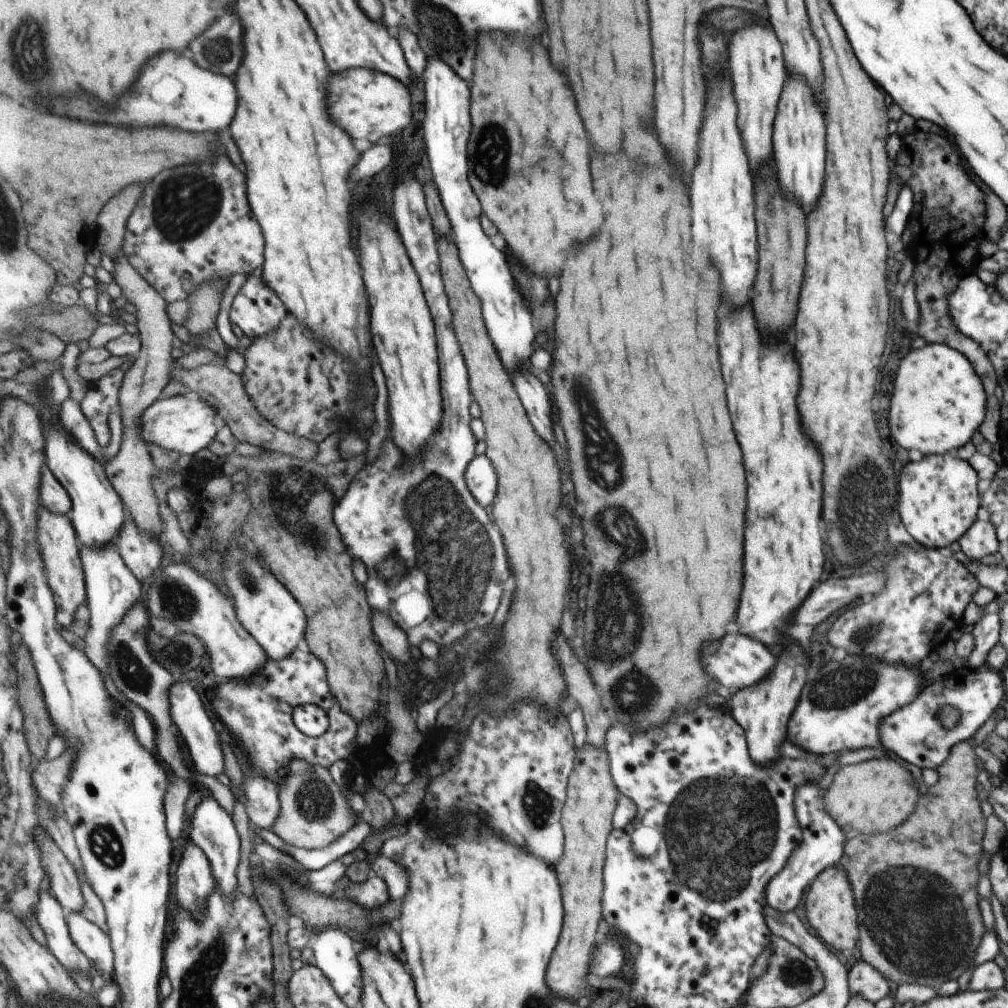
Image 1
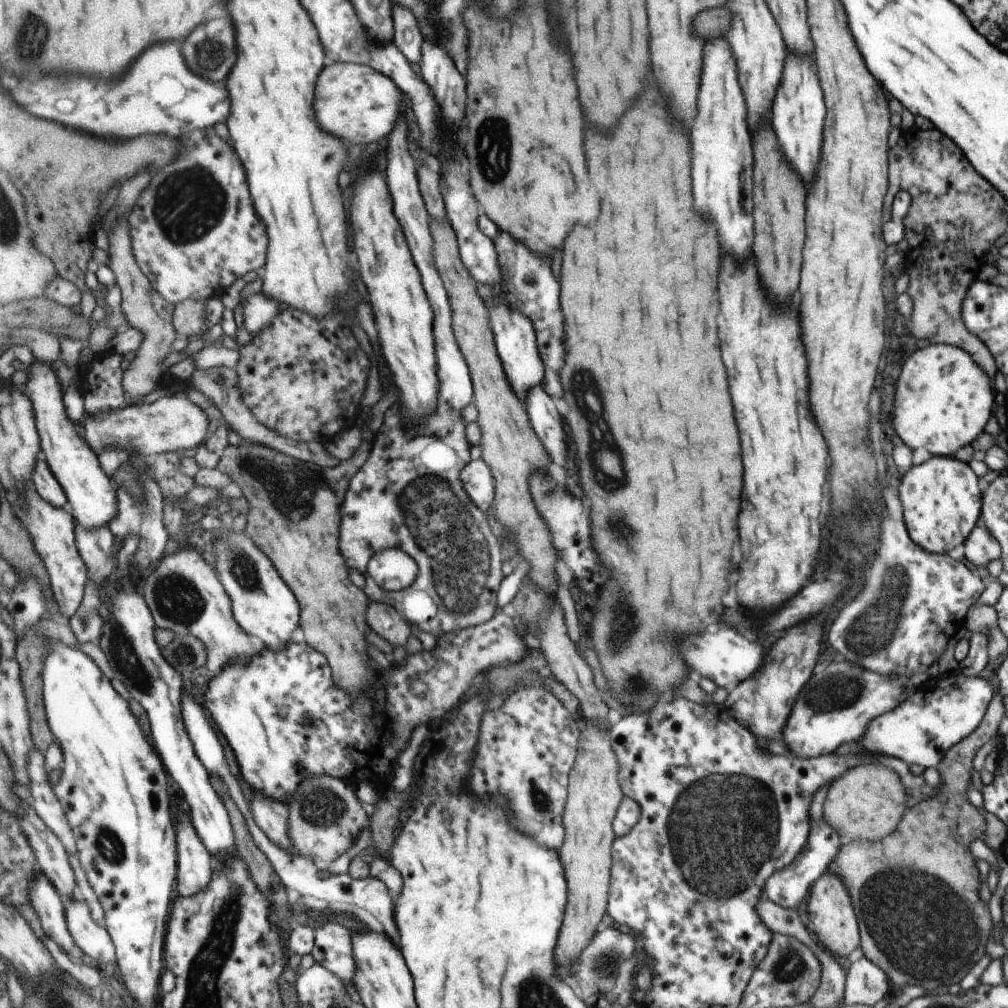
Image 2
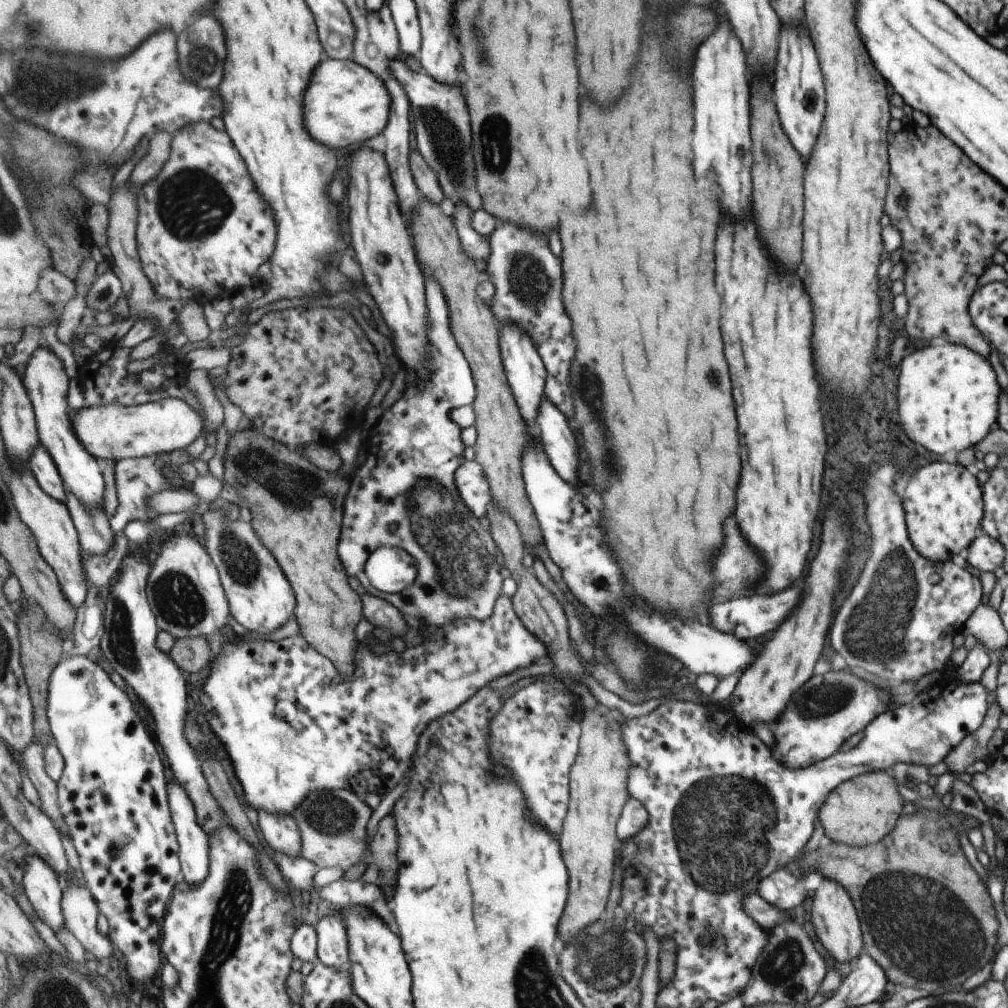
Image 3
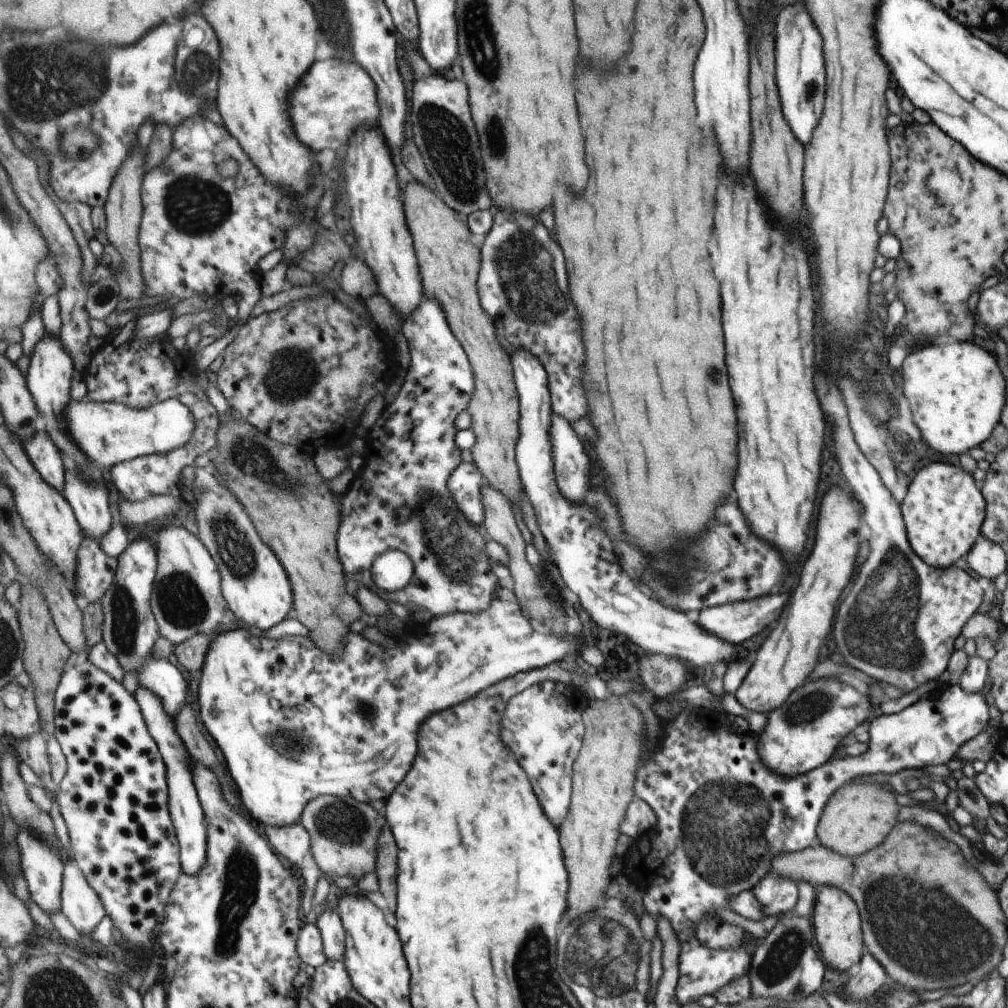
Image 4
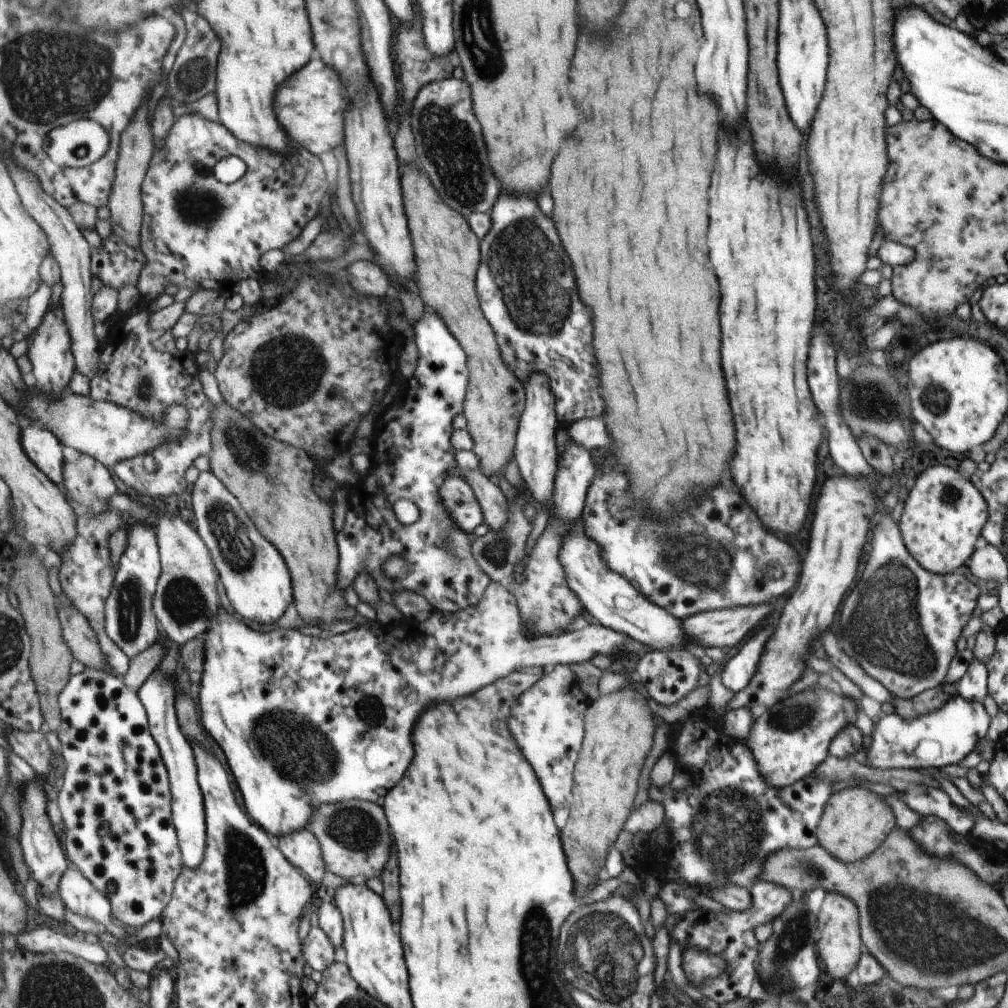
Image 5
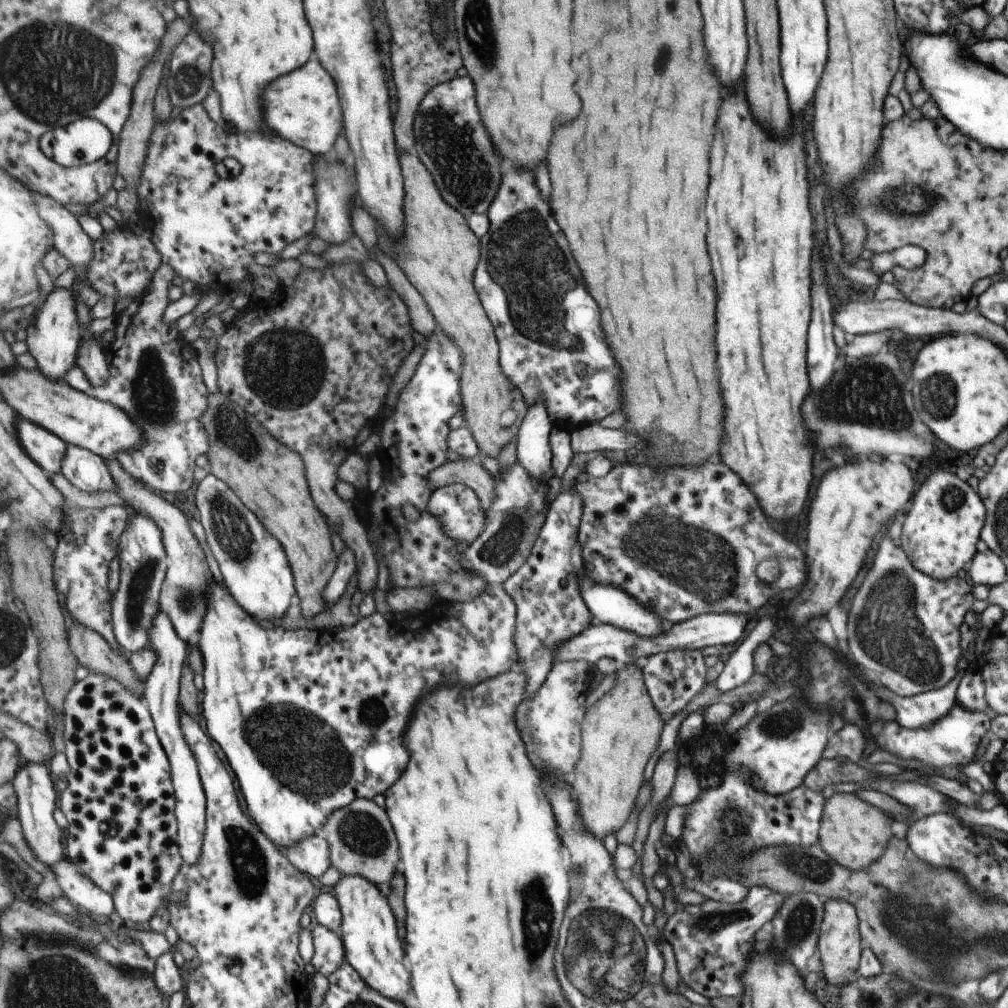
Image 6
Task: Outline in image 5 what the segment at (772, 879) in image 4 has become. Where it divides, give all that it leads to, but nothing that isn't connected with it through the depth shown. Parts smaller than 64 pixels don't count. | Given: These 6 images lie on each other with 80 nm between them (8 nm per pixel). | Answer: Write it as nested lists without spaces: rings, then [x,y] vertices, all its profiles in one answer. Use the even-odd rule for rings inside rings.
[[[756,881],[749,887],[749,891],[752,902],[745,912],[689,909],[682,914],[682,917],[675,919],[670,931],[681,954],[686,949],[697,949],[698,954],[699,951],[705,952],[708,955],[717,955],[726,961],[722,973],[714,976],[714,979],[705,979],[697,988],[704,997],[718,1005],[735,998],[745,998],[749,994],[751,982],[757,976],[753,966],[758,953],[756,928],[771,922],[796,896],[796,893],[782,886],[765,881]]]

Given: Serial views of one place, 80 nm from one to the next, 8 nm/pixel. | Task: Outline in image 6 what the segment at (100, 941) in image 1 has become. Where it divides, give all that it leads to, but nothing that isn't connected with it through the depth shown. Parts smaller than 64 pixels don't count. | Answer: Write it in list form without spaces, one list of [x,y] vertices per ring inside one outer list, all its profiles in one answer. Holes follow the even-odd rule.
[[[69,858],[61,859],[55,864],[53,872],[62,895],[79,911],[99,914],[107,919],[116,910],[111,893],[97,886]]]

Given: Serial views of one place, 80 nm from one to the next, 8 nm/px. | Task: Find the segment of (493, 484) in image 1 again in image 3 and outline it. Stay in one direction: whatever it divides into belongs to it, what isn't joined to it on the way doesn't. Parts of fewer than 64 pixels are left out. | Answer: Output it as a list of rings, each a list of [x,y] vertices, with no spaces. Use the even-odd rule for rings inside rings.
[[[466,461],[458,468],[455,482],[459,494],[477,518],[487,516],[493,496],[486,469],[479,461]]]

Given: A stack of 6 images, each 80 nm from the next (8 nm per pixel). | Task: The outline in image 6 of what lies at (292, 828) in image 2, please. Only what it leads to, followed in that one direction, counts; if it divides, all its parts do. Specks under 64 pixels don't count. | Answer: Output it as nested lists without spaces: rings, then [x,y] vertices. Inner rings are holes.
[[[355,799],[331,815],[321,834],[329,841],[332,864],[340,868],[343,875],[361,875],[377,884],[391,884],[396,879],[401,850],[389,814],[377,802],[372,799]]]

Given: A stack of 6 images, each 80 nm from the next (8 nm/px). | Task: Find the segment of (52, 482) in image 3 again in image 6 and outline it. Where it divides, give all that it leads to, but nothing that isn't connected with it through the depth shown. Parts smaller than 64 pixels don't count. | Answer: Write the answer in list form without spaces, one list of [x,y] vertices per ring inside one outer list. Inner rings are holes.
[[[19,418],[17,428],[26,453],[49,475],[61,473],[69,444],[45,427],[24,418]]]

